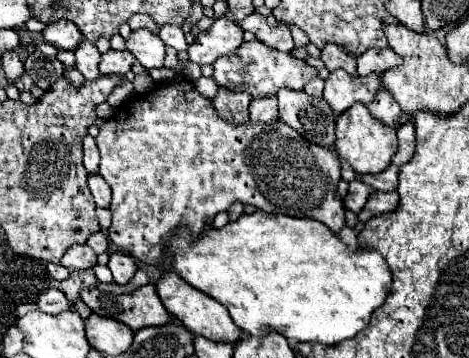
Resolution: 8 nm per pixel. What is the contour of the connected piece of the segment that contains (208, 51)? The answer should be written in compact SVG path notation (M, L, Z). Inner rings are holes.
M226 17L214 19L208 31L198 33L194 43L188 45L188 61L198 65L212 65L218 57L234 53L242 45L244 31Z

